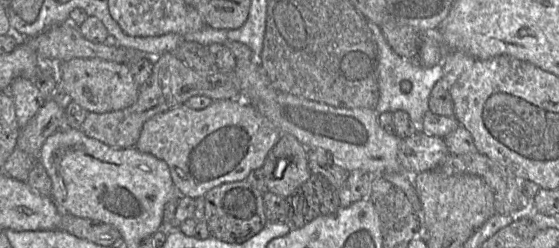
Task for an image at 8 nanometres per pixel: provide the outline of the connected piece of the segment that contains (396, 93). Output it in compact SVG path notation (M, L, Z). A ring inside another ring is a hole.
M367 20L367 24L377 45L379 100L374 110L377 114L384 112L390 112L393 114L396 111L404 111L416 125L416 132L421 131L419 126L422 123L424 115L429 111L428 101L431 90L436 82L443 76L442 63L434 65L433 67L425 68L419 65L415 60L400 57L387 43L380 27L369 20ZM403 81L411 83L411 89L409 92L402 91L401 83Z

